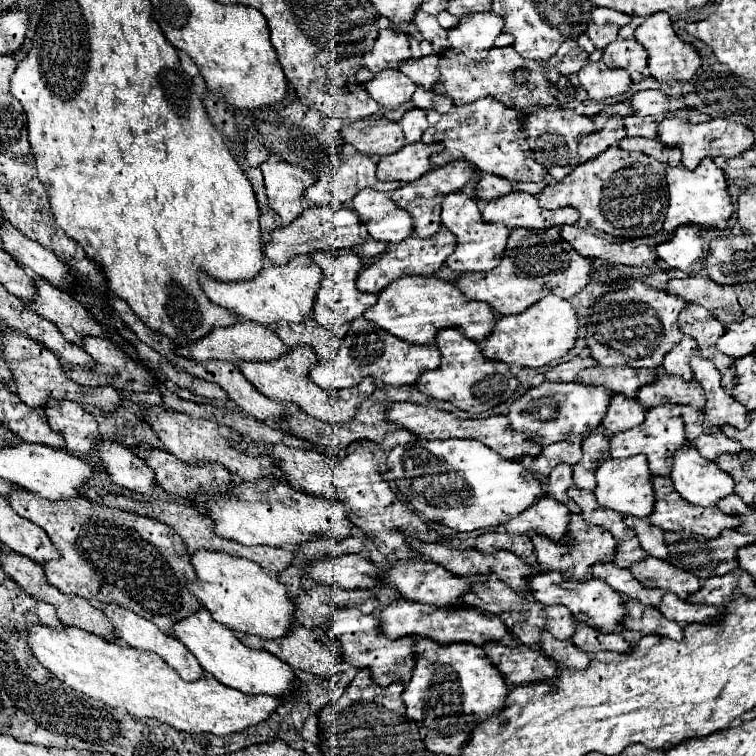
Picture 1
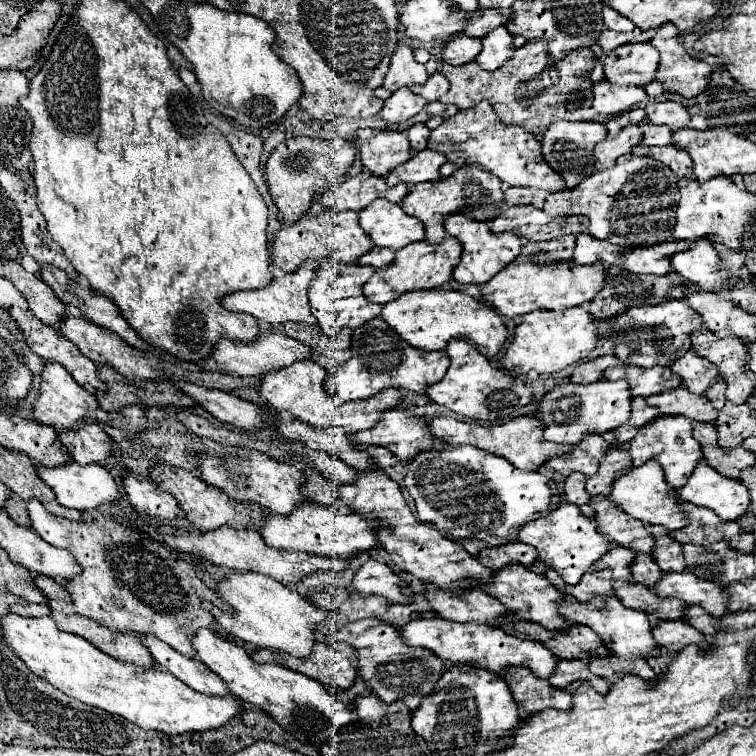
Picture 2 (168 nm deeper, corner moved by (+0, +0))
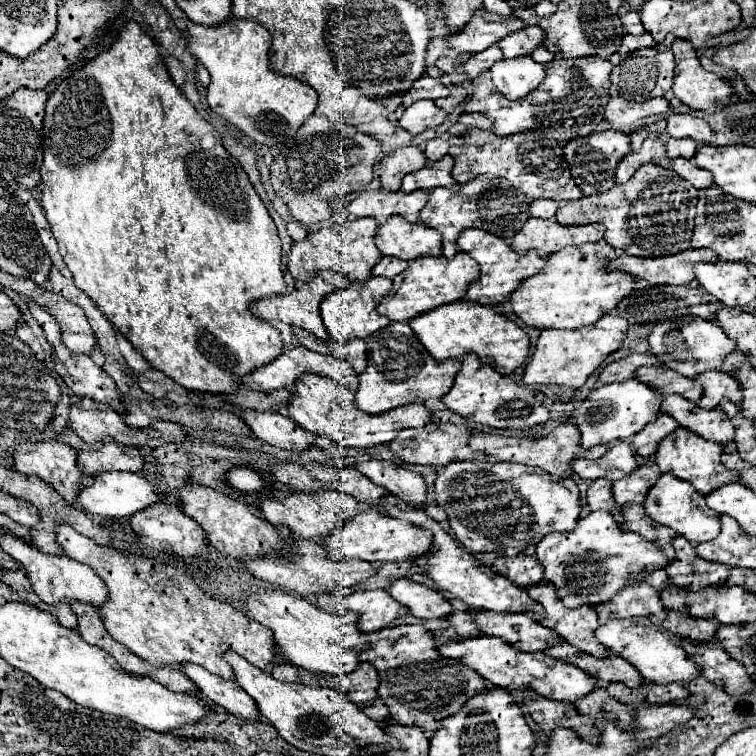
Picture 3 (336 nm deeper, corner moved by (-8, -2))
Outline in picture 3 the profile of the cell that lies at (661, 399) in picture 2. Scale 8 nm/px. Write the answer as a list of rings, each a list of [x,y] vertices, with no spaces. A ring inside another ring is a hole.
[[[665,395],[661,401],[661,411],[671,415],[681,427],[721,445],[729,443],[735,435],[731,419],[725,415],[725,411],[701,409],[681,395]]]

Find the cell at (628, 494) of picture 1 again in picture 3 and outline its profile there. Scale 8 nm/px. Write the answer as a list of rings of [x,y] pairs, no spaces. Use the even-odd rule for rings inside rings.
[[[663,473],[663,475],[657,479],[657,483],[647,491],[643,507],[645,507],[645,513],[647,513],[653,521],[657,521],[659,525],[667,525],[667,527],[675,529],[675,531],[677,531],[679,535],[683,535],[691,545],[697,545],[697,543],[715,539],[715,537],[719,535],[719,529],[721,529],[717,513],[705,505],[703,495],[697,493],[697,491],[693,491],[693,487],[691,487],[687,481],[683,481],[683,479],[675,477],[675,475]]]

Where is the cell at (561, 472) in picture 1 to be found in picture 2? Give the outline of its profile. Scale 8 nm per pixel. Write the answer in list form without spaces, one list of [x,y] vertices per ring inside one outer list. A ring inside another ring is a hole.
[[[571,473],[567,477],[567,481],[565,481],[565,499],[569,503],[575,503],[579,507],[589,505],[591,495],[585,491],[585,481],[587,481],[587,477],[583,473]]]

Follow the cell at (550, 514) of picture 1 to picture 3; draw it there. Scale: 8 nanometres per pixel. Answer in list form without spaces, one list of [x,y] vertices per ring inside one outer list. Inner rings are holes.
[[[591,511],[577,521],[573,531],[545,535],[541,543],[537,543],[537,559],[545,569],[545,581],[561,589],[559,597],[567,607],[603,603],[611,599],[621,585],[669,565],[669,559],[653,543],[639,535],[623,533],[607,511]]]

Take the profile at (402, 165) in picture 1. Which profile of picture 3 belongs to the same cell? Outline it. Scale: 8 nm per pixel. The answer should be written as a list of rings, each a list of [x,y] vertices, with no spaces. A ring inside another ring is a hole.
[[[445,155],[443,159],[435,161],[433,165],[427,165],[419,171],[413,171],[413,173],[405,175],[401,189],[405,193],[411,193],[415,189],[433,189],[433,187],[457,189],[457,183],[451,177],[451,169],[453,169],[453,157]]]

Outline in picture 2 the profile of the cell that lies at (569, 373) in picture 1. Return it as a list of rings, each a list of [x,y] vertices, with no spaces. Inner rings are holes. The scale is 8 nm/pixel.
[[[613,351],[605,353],[603,357],[597,357],[595,361],[587,361],[587,363],[581,363],[573,377],[569,379],[571,383],[595,383],[595,381],[601,381],[603,379],[603,371],[607,367],[615,367],[617,365],[617,357]]]

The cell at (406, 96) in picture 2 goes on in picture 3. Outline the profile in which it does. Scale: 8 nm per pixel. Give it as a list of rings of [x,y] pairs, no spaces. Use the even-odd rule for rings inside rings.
[[[419,99],[405,109],[403,117],[399,119],[399,125],[403,129],[407,129],[409,133],[421,133],[427,127],[435,127],[435,125],[443,123],[445,117],[447,117],[447,113],[443,109],[439,109],[433,101]]]

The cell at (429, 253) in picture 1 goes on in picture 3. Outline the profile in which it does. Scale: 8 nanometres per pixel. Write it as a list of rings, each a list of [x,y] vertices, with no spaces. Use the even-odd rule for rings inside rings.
[[[457,251],[453,259],[447,257],[417,257],[413,265],[403,271],[403,281],[395,293],[387,293],[385,299],[377,305],[377,311],[391,321],[407,321],[413,315],[429,311],[431,307],[439,307],[445,303],[453,303],[465,297],[467,285],[477,279],[477,261],[469,257],[465,251]]]

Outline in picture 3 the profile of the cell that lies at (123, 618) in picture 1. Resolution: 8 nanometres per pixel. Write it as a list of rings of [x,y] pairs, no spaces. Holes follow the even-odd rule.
[[[181,663],[181,671],[185,671],[185,675],[195,683],[195,687],[203,697],[221,705],[229,713],[241,719],[253,719],[253,721],[259,717],[259,711],[253,699],[245,691],[241,691],[241,687],[237,687],[233,679],[229,681],[221,679],[193,663]]]

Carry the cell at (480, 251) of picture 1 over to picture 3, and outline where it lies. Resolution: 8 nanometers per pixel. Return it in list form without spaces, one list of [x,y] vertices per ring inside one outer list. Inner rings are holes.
[[[465,229],[461,231],[457,245],[461,251],[467,251],[481,267],[481,273],[477,281],[473,281],[467,289],[467,295],[471,301],[479,301],[483,305],[495,305],[505,301],[521,283],[521,279],[527,279],[529,275],[535,275],[541,271],[545,265],[545,259],[537,251],[525,251],[525,253],[515,253],[501,237],[487,233],[483,229]]]

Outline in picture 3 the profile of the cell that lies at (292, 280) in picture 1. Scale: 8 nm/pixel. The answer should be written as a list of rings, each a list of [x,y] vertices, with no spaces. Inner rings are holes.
[[[321,271],[315,279],[311,279],[309,283],[303,283],[301,287],[297,287],[295,291],[291,293],[285,293],[285,295],[277,295],[277,297],[271,297],[271,299],[259,299],[259,301],[253,301],[251,303],[251,311],[255,317],[261,317],[265,321],[271,321],[271,319],[279,319],[287,325],[297,325],[297,327],[303,327],[307,331],[311,331],[315,337],[319,339],[327,339],[329,333],[325,331],[325,325],[321,321],[321,315],[319,315],[319,303],[321,299],[331,293],[331,291],[339,291],[339,289],[345,289],[347,287],[347,277],[335,273],[335,271]]]

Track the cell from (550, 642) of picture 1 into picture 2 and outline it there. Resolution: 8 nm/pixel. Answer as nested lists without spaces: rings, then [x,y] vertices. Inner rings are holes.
[[[559,661],[555,673],[549,677],[549,685],[573,693],[575,691],[575,687],[571,687],[573,683],[589,683],[599,693],[607,693],[611,689],[611,683],[591,675],[591,671],[583,661]]]

